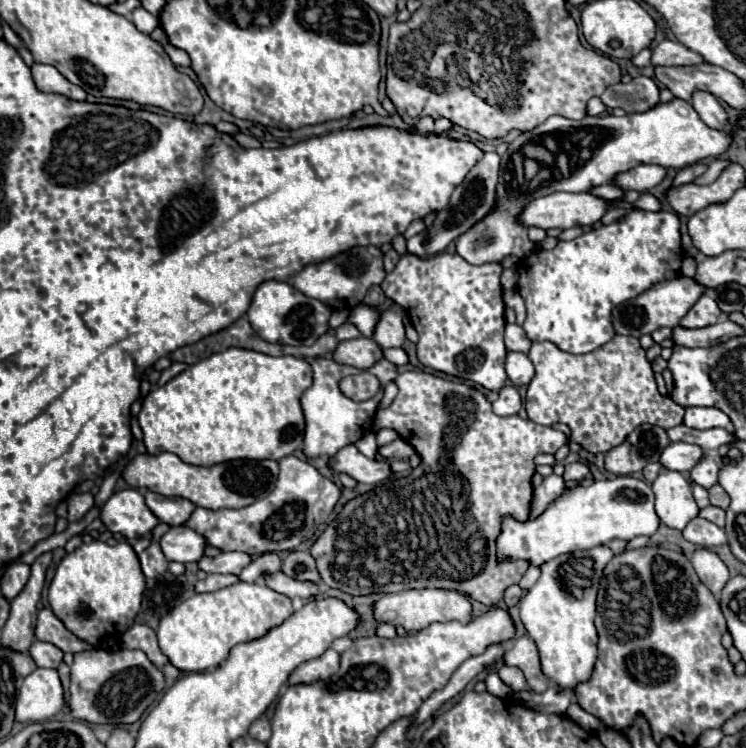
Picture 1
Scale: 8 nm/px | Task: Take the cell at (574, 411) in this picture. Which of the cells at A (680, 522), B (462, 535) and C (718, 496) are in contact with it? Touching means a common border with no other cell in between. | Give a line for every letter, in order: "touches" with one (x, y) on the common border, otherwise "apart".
A: apart
B: touches (537, 423)
C: apart

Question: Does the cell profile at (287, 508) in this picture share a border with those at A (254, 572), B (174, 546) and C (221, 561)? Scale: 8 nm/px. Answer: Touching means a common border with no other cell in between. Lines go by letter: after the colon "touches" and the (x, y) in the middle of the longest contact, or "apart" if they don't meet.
A: touches (266, 552)
B: touches (198, 533)
C: touches (240, 551)

